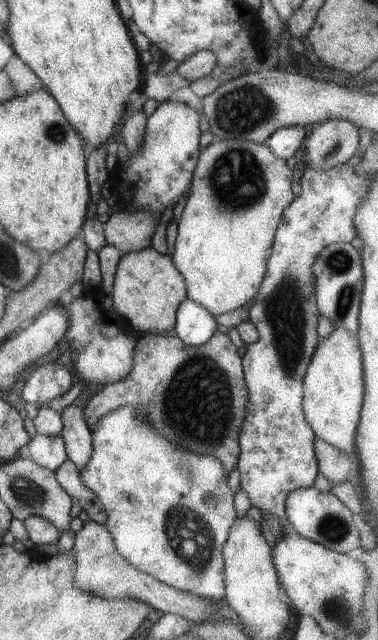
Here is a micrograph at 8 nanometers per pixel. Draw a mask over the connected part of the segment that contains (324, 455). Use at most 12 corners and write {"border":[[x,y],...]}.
{"border":[[315,438],[318,472],[331,484],[347,481],[353,459]]}

